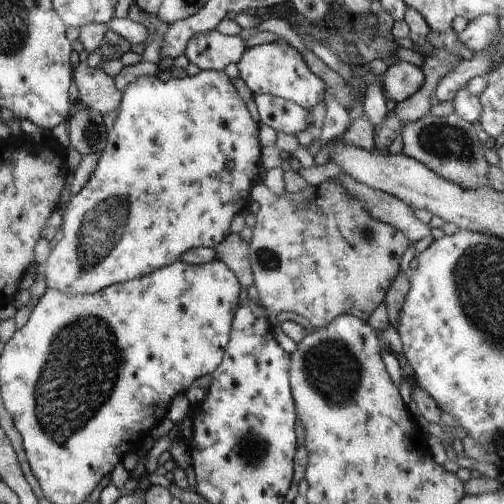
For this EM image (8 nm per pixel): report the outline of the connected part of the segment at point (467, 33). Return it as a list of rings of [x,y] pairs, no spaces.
[[[482,15],[468,21],[466,28],[458,33],[458,40],[468,47],[471,53],[485,50],[494,44],[494,38],[499,32],[498,17]]]

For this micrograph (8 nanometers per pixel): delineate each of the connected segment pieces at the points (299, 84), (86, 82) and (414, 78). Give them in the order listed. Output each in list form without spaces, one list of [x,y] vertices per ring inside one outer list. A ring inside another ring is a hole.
[[[284,40],[246,47],[246,52],[237,66],[240,78],[244,80],[254,95],[271,94],[290,100],[290,102],[296,102],[306,108],[309,116],[312,115],[312,107],[324,101],[323,80],[310,70],[303,57]]]
[[[86,60],[74,68],[74,84],[79,93],[79,105],[100,114],[116,111],[121,103],[122,93],[114,85],[114,80],[101,68],[90,67]]]
[[[407,62],[392,63],[382,76],[385,96],[390,106],[410,98],[424,84],[424,74],[420,67]]]

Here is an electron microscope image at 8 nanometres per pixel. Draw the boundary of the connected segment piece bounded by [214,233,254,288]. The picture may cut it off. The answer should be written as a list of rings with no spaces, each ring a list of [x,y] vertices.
[[[228,233],[228,236],[214,248],[216,258],[222,260],[236,275],[240,286],[249,288],[253,282],[251,262],[248,258],[249,244],[240,238],[238,233]]]

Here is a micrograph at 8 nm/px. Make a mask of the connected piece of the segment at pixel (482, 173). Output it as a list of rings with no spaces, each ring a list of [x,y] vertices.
[[[456,113],[446,117],[430,114],[402,126],[403,153],[422,162],[444,180],[466,190],[490,187],[490,164],[484,155],[484,145],[478,139],[478,130],[479,127],[466,122]]]

